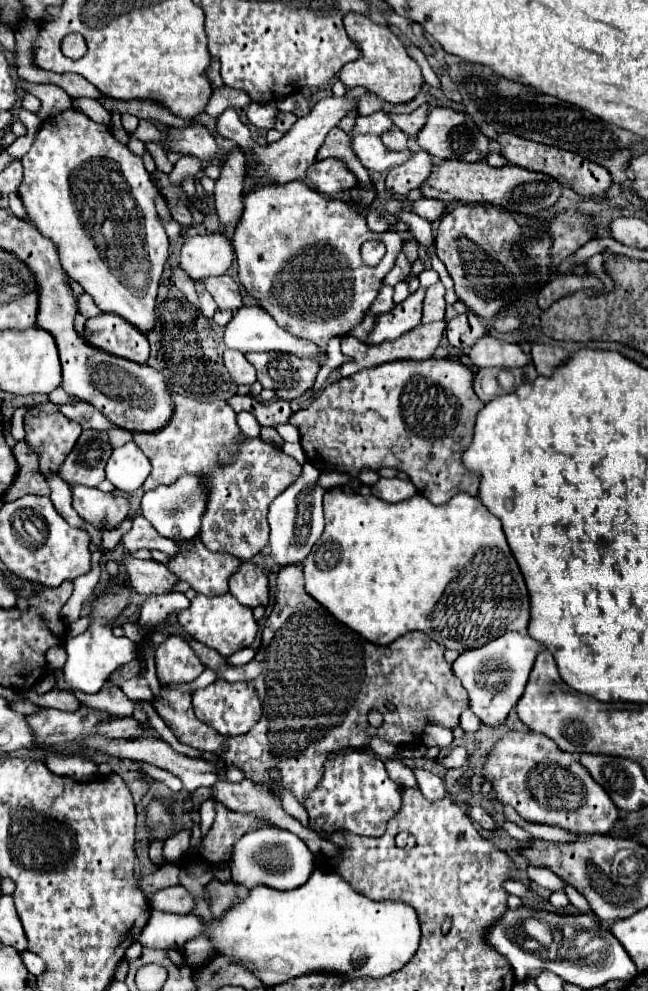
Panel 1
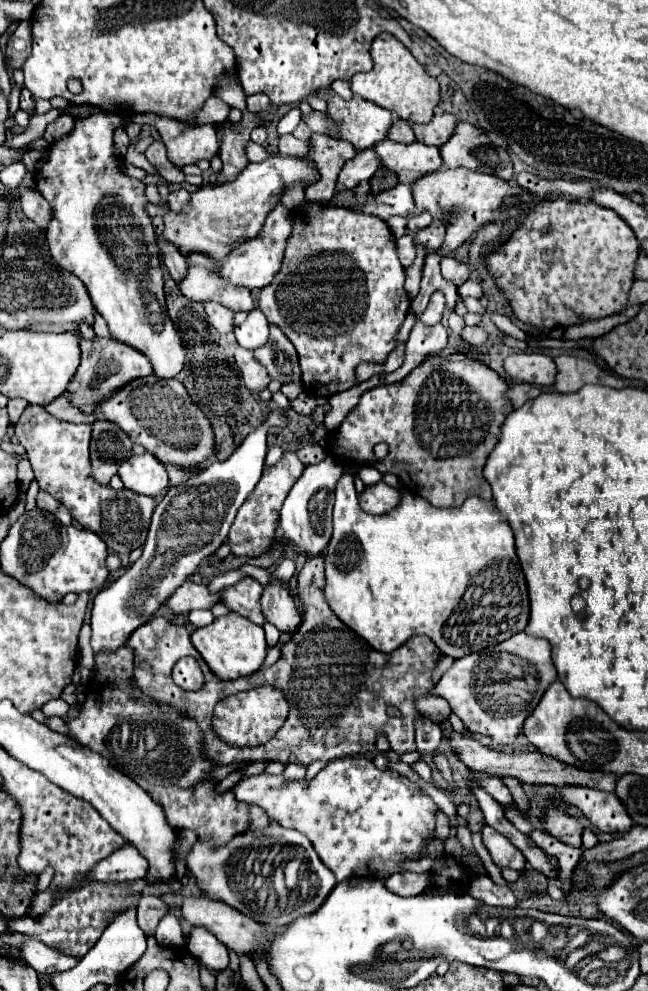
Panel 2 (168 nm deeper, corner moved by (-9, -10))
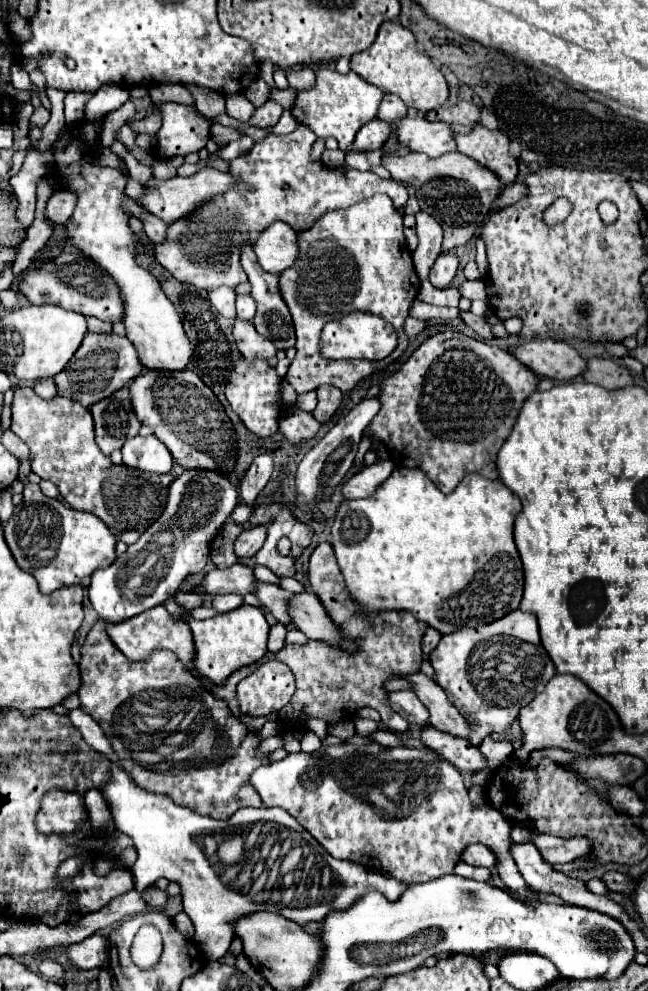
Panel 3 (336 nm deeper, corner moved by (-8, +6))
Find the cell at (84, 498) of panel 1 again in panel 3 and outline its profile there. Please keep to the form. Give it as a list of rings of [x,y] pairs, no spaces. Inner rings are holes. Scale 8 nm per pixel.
[[[16,388],[12,402],[12,432],[28,444],[34,474],[56,484],[60,496],[74,510],[96,514],[114,532],[144,532],[160,518],[160,512],[164,512],[168,484],[172,484],[178,474],[146,474],[134,470],[134,480],[132,476],[128,478],[128,468],[112,464],[112,460],[100,452],[94,440],[92,414],[78,402],[60,396],[44,400],[36,396],[32,388]]]

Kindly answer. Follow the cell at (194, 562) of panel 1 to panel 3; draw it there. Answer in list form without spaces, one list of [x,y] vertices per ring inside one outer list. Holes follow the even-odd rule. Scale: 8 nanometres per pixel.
[[[258,582],[258,588],[254,594],[264,604],[264,608],[270,610],[278,618],[278,622],[282,622],[284,626],[292,624],[292,616],[288,616],[288,600],[292,600],[292,596],[294,596],[292,592],[280,588],[280,586],[274,586],[274,584]]]

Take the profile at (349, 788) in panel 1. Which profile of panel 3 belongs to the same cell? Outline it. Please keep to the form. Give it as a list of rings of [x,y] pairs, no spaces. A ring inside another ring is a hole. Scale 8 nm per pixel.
[[[336,744],[336,746],[326,746],[326,748],[320,748],[318,752],[312,752],[312,754],[306,754],[306,752],[298,752],[298,754],[290,754],[288,758],[280,760],[280,762],[272,762],[268,766],[260,766],[252,778],[250,778],[252,786],[258,790],[258,794],[262,796],[262,802],[264,806],[280,806],[284,808],[290,816],[294,816],[334,858],[340,858],[340,860],[350,860],[350,862],[356,862],[356,864],[364,864],[366,868],[374,868],[374,870],[380,870],[380,872],[388,872],[392,874],[394,878],[398,880],[404,880],[404,882],[428,882],[428,880],[434,880],[434,878],[440,878],[444,874],[452,874],[456,864],[460,862],[460,854],[466,846],[478,842],[478,844],[484,844],[486,848],[490,848],[498,860],[496,868],[498,868],[498,874],[504,882],[504,886],[514,894],[514,896],[520,896],[520,900],[528,900],[528,904],[536,904],[538,896],[532,888],[528,888],[528,884],[524,884],[524,878],[520,876],[518,868],[516,868],[516,862],[512,860],[512,854],[508,852],[508,848],[512,846],[512,840],[510,840],[510,830],[512,830],[512,824],[508,820],[504,820],[504,816],[500,812],[496,812],[494,808],[482,804],[482,806],[476,806],[468,800],[468,788],[464,786],[462,782],[462,776],[460,772],[446,760],[440,758],[440,754],[436,754],[434,750],[428,750],[428,748],[408,748],[408,746],[396,746],[396,748],[384,748],[380,744],[362,744],[362,746],[354,746],[354,744]]]

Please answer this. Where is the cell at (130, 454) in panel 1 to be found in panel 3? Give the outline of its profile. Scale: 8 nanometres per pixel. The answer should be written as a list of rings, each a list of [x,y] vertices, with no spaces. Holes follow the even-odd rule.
[[[156,436],[128,438],[126,444],[122,446],[122,456],[126,466],[144,472],[156,472],[156,474],[170,472],[174,464],[170,450]]]

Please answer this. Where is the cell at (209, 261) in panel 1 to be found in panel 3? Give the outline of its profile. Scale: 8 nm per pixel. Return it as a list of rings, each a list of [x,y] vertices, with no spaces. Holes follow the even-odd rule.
[[[274,222],[264,230],[254,246],[260,266],[270,274],[280,274],[296,262],[296,230],[284,222]]]

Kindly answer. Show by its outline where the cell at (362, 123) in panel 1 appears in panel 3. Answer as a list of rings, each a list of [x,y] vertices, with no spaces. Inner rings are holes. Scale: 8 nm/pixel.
[[[318,68],[316,70],[316,86],[312,90],[298,92],[298,98],[292,108],[292,116],[320,138],[336,138],[340,150],[348,150],[356,138],[356,132],[370,120],[376,118],[380,100],[384,92],[360,78],[356,72],[340,74],[332,68]]]

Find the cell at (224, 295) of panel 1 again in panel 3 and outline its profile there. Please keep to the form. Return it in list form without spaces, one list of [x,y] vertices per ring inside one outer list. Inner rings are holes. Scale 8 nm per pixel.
[[[298,124],[298,128],[284,136],[268,136],[262,142],[254,144],[254,148],[236,160],[228,164],[228,170],[234,176],[240,176],[240,184],[236,188],[230,188],[224,192],[224,196],[216,196],[212,204],[204,204],[204,208],[196,208],[192,216],[184,216],[184,220],[178,220],[176,224],[168,226],[168,240],[164,244],[154,246],[154,258],[180,282],[192,284],[196,288],[212,290],[218,286],[230,286],[236,288],[238,284],[246,282],[246,272],[240,266],[240,244],[248,240],[248,244],[256,244],[256,236],[276,220],[286,220],[294,230],[302,232],[308,230],[318,216],[324,216],[324,212],[348,208],[368,196],[374,196],[378,192],[388,194],[396,208],[402,208],[408,200],[406,188],[398,184],[396,180],[382,180],[374,172],[360,172],[352,168],[324,168],[322,160],[312,160],[310,150],[316,142],[316,134],[304,126]]]

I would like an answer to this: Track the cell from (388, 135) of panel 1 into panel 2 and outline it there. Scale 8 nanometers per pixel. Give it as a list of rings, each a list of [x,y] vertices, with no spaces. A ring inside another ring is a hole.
[[[405,120],[395,122],[395,124],[389,128],[387,138],[391,138],[393,142],[401,142],[401,144],[411,144],[411,142],[415,142],[415,134],[413,134],[411,126],[409,126]]]

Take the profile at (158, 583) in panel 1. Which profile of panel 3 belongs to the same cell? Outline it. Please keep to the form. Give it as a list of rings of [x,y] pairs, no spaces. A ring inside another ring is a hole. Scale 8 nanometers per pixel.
[[[234,564],[226,570],[214,568],[206,574],[204,592],[216,596],[216,594],[250,594],[252,588],[256,588],[256,576],[254,570],[244,564]]]

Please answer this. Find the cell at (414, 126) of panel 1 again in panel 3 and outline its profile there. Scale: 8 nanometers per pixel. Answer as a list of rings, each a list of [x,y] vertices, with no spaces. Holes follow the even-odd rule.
[[[458,102],[452,108],[438,108],[426,114],[428,120],[442,120],[452,124],[454,132],[468,132],[472,124],[480,122],[480,108],[472,102]]]

